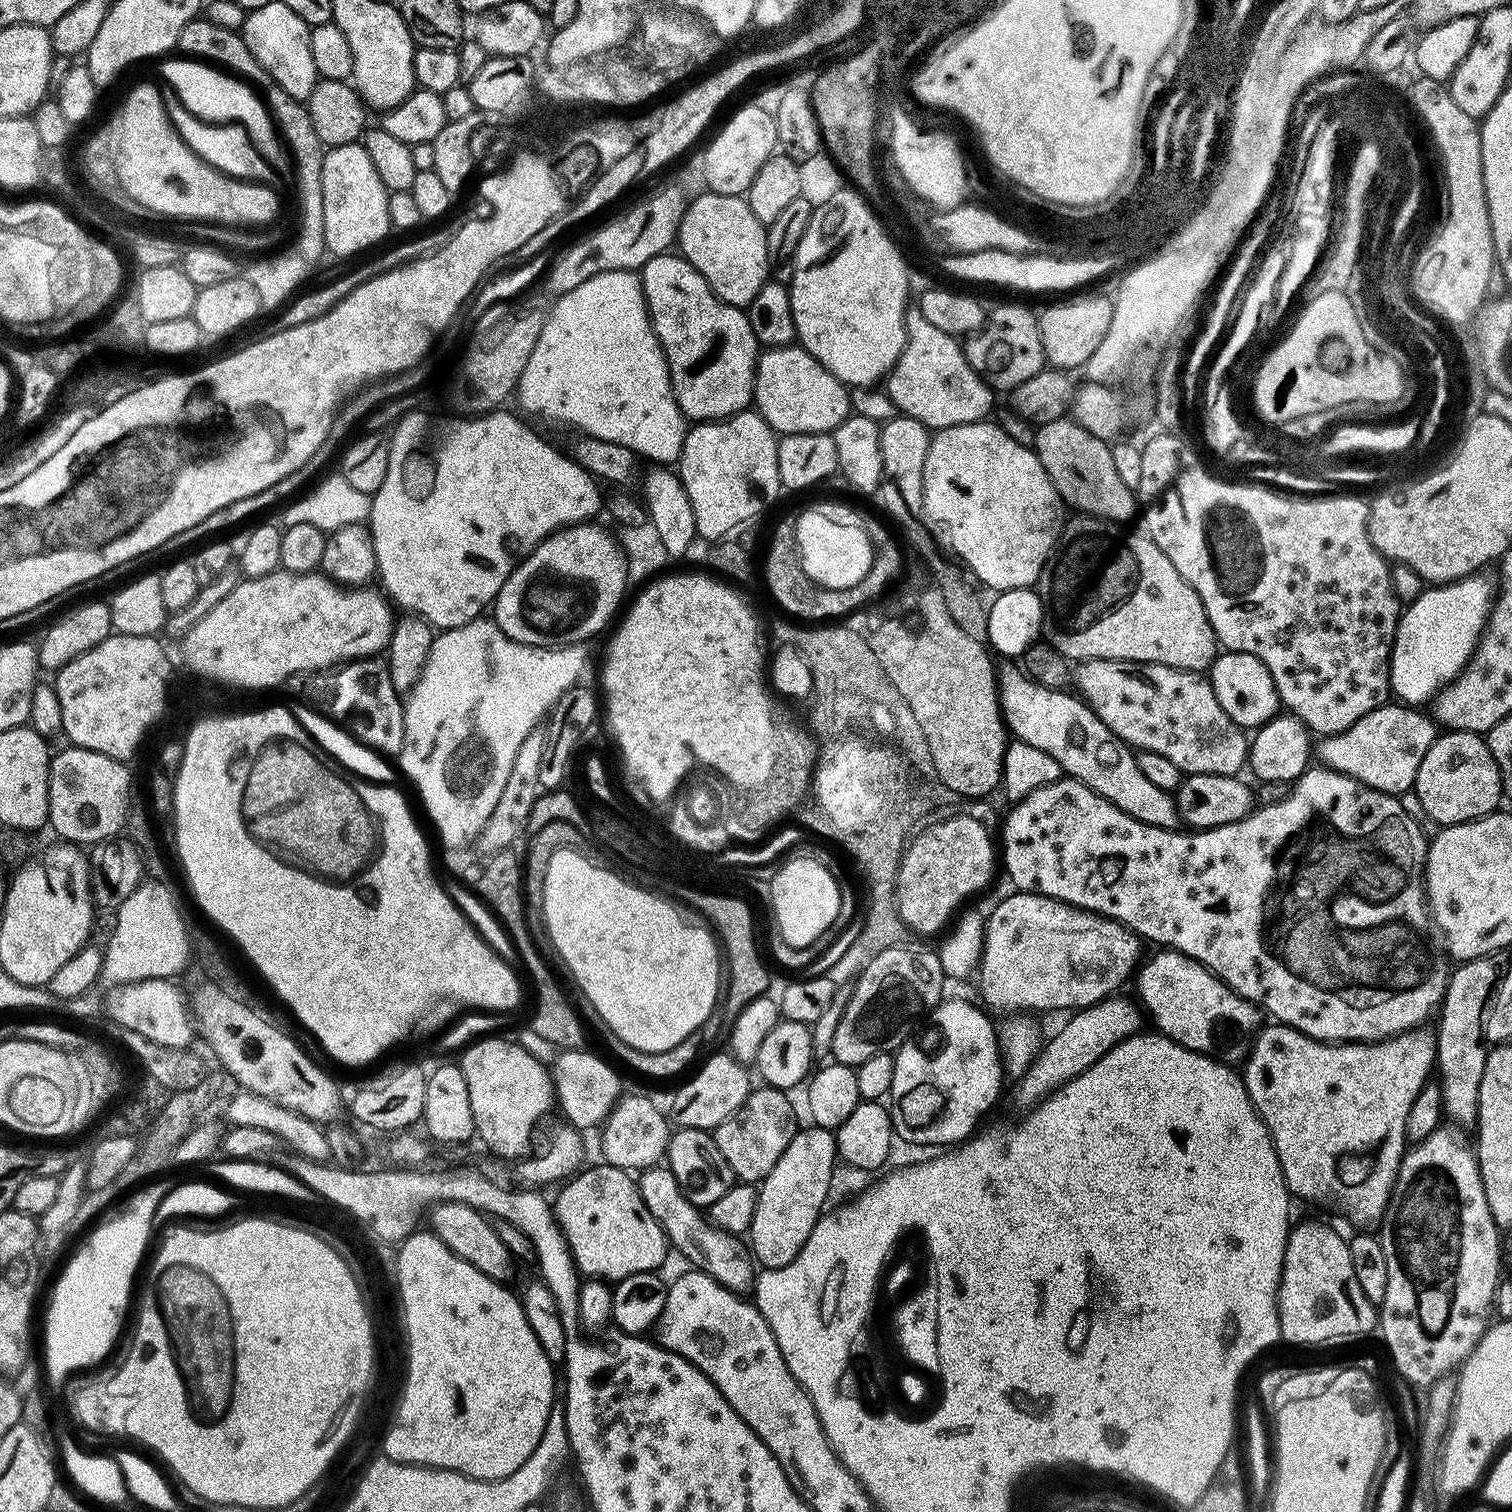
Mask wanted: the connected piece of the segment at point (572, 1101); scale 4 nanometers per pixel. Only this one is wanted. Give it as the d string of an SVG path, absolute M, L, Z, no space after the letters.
M570 1048L559 1053L556 1065L551 1065L552 1085L556 1091L556 1104L564 1111L563 1119L577 1130L599 1129L620 1101L620 1076L607 1064L603 1055L595 1056L589 1050Z

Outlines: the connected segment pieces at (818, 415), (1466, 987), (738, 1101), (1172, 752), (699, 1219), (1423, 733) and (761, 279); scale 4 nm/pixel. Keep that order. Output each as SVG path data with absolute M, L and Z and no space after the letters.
M769 348L761 351L756 361L754 408L777 434L831 434L852 412L852 398L846 385L827 372L806 349Z
M1479 956L1473 960L1457 963L1451 969L1448 985L1444 991L1444 1001L1438 1009L1440 1025L1435 1025L1436 1068L1444 1116L1457 1129L1471 1129L1478 1114L1478 1085L1482 1082L1482 1069L1486 1066L1489 1045L1484 1039L1486 1014L1492 996L1500 984L1502 964L1492 956Z
M731 1054L712 1056L702 1064L683 1081L685 1084L672 1096L670 1120L676 1128L713 1130L739 1111L754 1088L753 1082L748 1081L749 1069Z
M1086 660L1075 665L1074 684L1075 680L1075 691L1084 703L1129 748L1170 758L1170 762L1184 774L1235 776L1241 771L1240 767L1245 767L1249 737L1245 729L1239 728L1230 714L1222 710L1207 675L1161 664L1139 664L1133 660Z
M666 1166L645 1168L639 1173L638 1183L642 1202L646 1202L646 1210L654 1214L654 1218L668 1235L669 1245L676 1248L689 1260L689 1265L695 1266L699 1271L712 1276L729 1291L744 1294L753 1287L754 1267L753 1257L746 1247L745 1241L739 1236L732 1236L729 1232L713 1226L711 1220L696 1205L691 1204L678 1186L678 1178Z
M1389 702L1370 710L1366 718L1358 718L1350 730L1323 737L1314 752L1320 755L1323 767L1399 798L1415 789L1418 766L1422 766L1422 758L1426 758L1426 750L1430 750L1437 735L1438 725L1427 711L1403 702Z
M705 191L704 196L694 199L687 205L685 214L681 218L678 235L679 255L706 278L706 282L714 290L714 294L725 304L732 304L735 308L747 309L754 302L754 298L762 290L762 286L769 283L768 276L768 232L769 229L758 218L754 218L754 210L750 210L744 196L723 196L717 192Z

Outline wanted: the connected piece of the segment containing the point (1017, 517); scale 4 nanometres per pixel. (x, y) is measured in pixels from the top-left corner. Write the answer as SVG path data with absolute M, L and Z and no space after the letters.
M981 422L978 424L963 424L962 426L954 426L953 428L942 428L929 439L926 466L924 467L923 519L928 519L929 522L944 535L945 542L956 551L957 557L955 556L955 559L959 561L969 573L972 571L986 587L996 588L995 591L997 593L1005 592L1011 588L1030 588L1039 581L1040 571L1044 568L1044 563L1048 561L1048 556L1052 553L1052 548L1056 545L1056 537L1062 527L1060 508L1062 509L1060 495L1056 492L1054 482L1050 482L1050 478L1046 474L1042 462L1036 457L1035 451L1026 446L1018 446L1018 442L1011 440L1011 438L1000 429L999 423Z

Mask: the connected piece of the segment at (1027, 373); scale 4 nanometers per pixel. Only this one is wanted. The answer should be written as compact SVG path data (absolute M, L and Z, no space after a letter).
M1000 304L987 313L983 328L967 337L964 356L972 369L993 389L1011 390L1022 386L1026 378L1045 371L1046 361L1042 338L1039 337L1037 313L1024 304Z

